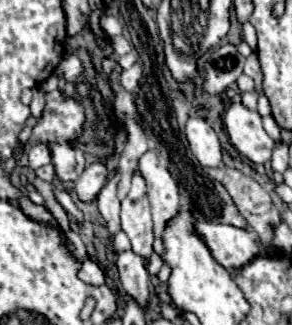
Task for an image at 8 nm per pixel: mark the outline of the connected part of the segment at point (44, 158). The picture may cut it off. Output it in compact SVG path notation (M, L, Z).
M35 144L31 150L29 150L29 166L33 170L45 166L45 164L51 164L51 150L47 144Z

